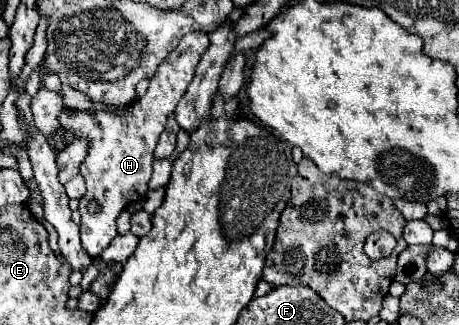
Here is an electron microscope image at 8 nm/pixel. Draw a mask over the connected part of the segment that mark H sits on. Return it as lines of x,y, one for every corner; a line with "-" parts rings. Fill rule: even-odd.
191,32
181,40
181,44
163,60
163,64
157,68
155,76
151,78
149,90
143,98
137,98
133,106
129,108
127,116
115,116
111,112
77,112
75,116
69,116
65,110
61,114
61,126
71,130
77,138
85,136
89,140
89,156
81,164
81,176
87,182
87,192
79,200
79,212
81,212
81,242
83,248
91,258
97,258
117,236
115,218
119,212
135,200
137,190
147,192
147,184
151,178
151,162
153,162
153,150
157,146
159,134
165,130
167,118
173,114
173,108
185,94
195,66
199,64
201,56
207,50
207,34
205,32
-
91,200
97,200
101,204
101,210
97,214
87,212
87,204

